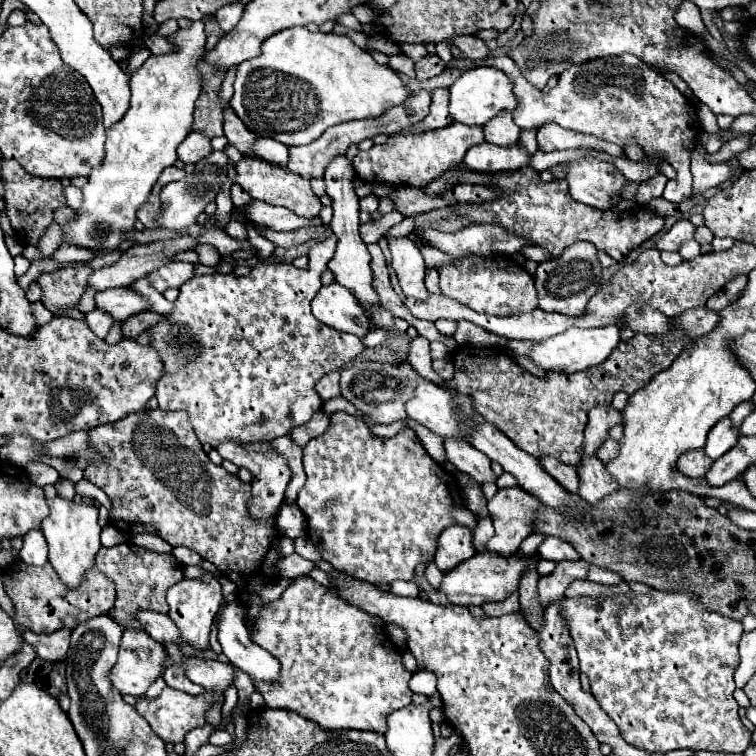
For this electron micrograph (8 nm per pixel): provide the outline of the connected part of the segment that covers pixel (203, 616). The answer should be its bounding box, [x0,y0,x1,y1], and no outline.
[168,577,222,651]

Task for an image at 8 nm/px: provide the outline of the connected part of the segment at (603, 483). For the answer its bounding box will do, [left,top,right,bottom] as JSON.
[576,455,618,503]

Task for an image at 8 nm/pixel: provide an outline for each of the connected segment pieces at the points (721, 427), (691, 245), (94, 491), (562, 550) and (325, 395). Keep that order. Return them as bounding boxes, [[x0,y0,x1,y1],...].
[[704,417,738,461],[678,239,700,259],[76,479,110,511],[538,537,580,561],[316,371,340,401]]

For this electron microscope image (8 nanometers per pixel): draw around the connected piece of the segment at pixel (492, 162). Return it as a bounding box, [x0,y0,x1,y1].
[464,143,530,173]

